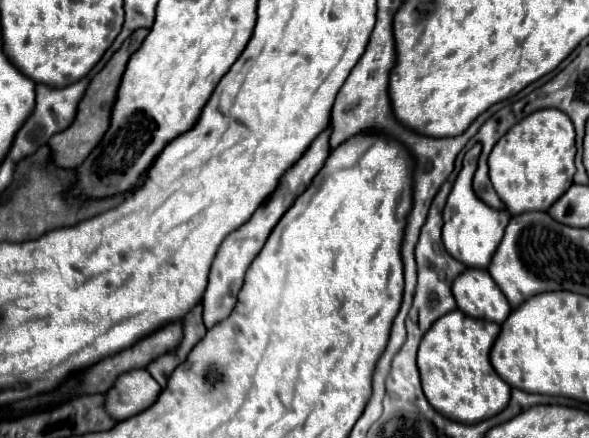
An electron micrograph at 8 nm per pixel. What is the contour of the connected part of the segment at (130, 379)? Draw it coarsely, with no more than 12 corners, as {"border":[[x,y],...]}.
{"border":[[145,370],[119,374],[105,412],[125,420],[149,408],[161,386]]}

